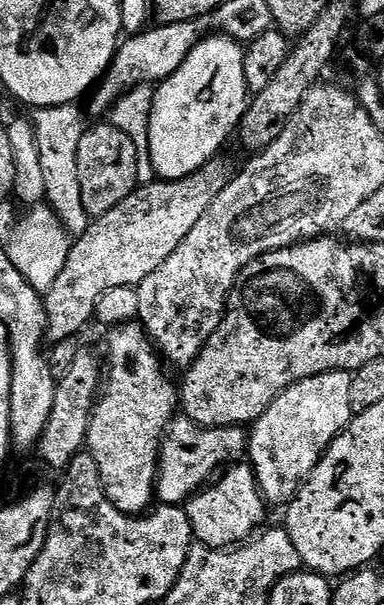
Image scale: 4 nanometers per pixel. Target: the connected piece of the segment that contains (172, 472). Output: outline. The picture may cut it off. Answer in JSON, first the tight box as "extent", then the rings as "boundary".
{"extent":[155,417,247,505],"boundary":[[[174,417],[161,441],[161,457],[157,460],[155,495],[168,505],[181,505],[210,482],[212,471],[220,472],[244,460],[247,455],[247,431],[240,427],[201,427],[195,421]]]}

